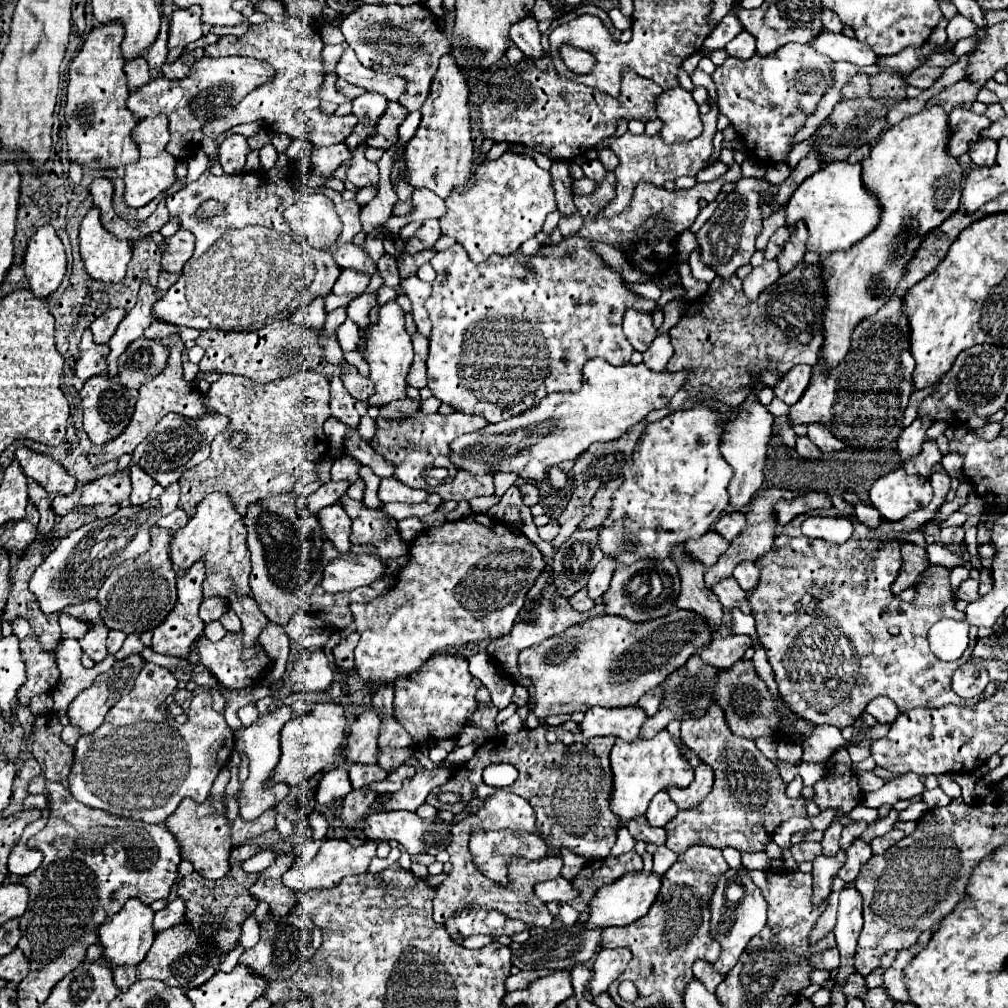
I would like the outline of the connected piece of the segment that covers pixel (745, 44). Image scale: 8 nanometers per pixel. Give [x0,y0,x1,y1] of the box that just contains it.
[726,37,756,59]

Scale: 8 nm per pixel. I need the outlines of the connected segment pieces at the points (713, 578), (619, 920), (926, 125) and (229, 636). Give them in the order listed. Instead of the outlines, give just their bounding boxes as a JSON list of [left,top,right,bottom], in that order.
[[704,489,794,589],[582,873,662,927],[820,105,962,367],[198,631,268,689]]

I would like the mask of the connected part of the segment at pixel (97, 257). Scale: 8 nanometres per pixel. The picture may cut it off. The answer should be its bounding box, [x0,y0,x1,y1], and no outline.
[80,207,132,283]

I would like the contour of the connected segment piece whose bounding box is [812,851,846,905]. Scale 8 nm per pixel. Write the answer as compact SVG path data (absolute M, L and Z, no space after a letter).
M838 851L838 855L834 857L816 857L814 859L814 871L812 871L812 877L814 877L814 903L820 905L826 901L826 897L830 895L832 891L832 879L836 877L836 873L840 871L840 867L844 865L846 861L846 853L844 851Z

